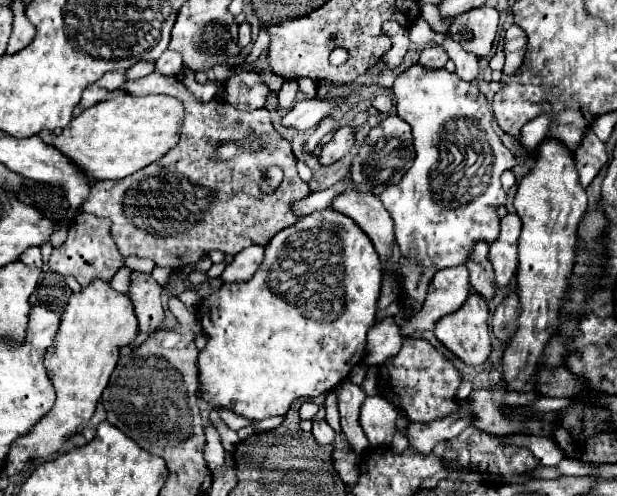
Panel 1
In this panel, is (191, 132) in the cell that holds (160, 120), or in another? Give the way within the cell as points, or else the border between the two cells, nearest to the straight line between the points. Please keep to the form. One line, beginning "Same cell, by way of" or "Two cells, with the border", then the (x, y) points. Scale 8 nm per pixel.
Two cells, with the border (139, 171), (151, 165), (154, 161), (161, 159), (179, 143), (185, 113), (182, 102), (174, 96), (151, 94), (134, 97), (124, 92)

